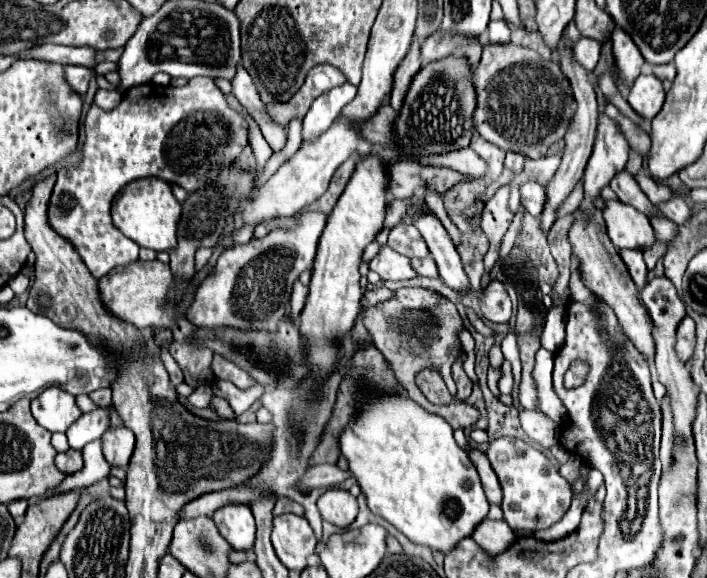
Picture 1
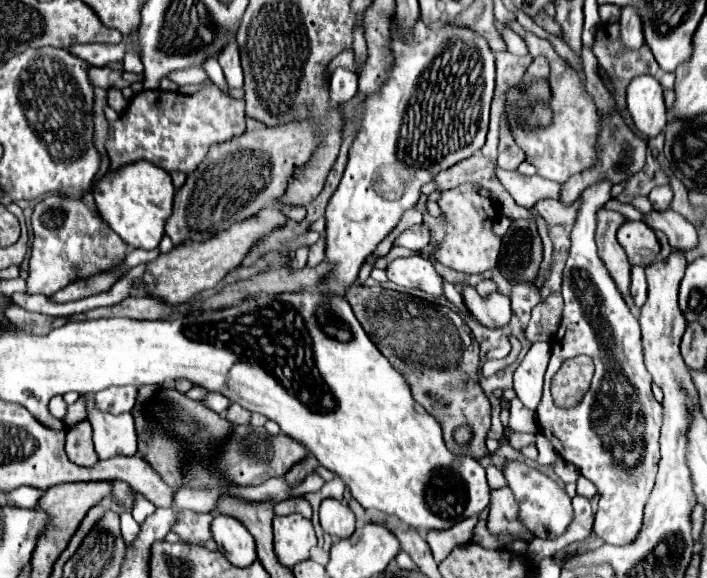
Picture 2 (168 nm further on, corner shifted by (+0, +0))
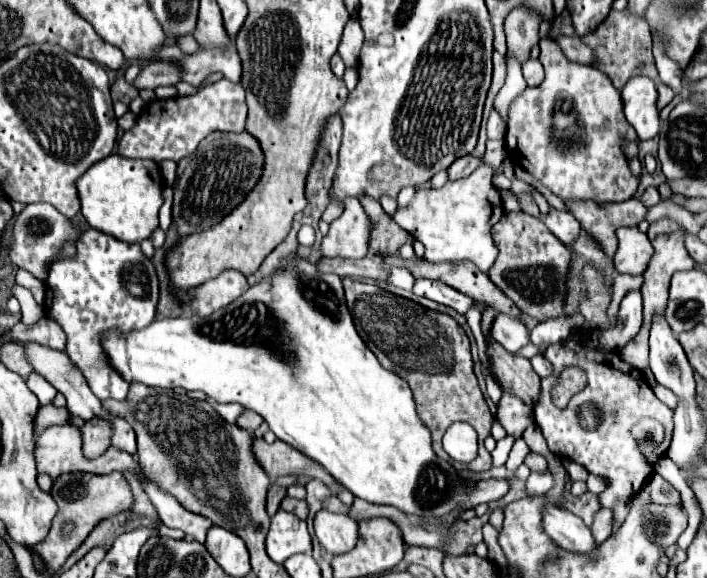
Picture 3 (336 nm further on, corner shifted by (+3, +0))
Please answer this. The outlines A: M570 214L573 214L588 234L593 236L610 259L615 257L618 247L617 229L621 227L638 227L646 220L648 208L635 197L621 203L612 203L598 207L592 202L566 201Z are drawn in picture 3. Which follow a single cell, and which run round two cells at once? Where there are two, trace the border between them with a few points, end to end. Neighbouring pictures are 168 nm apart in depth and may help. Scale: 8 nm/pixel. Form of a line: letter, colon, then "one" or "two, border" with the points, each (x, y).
A: one

